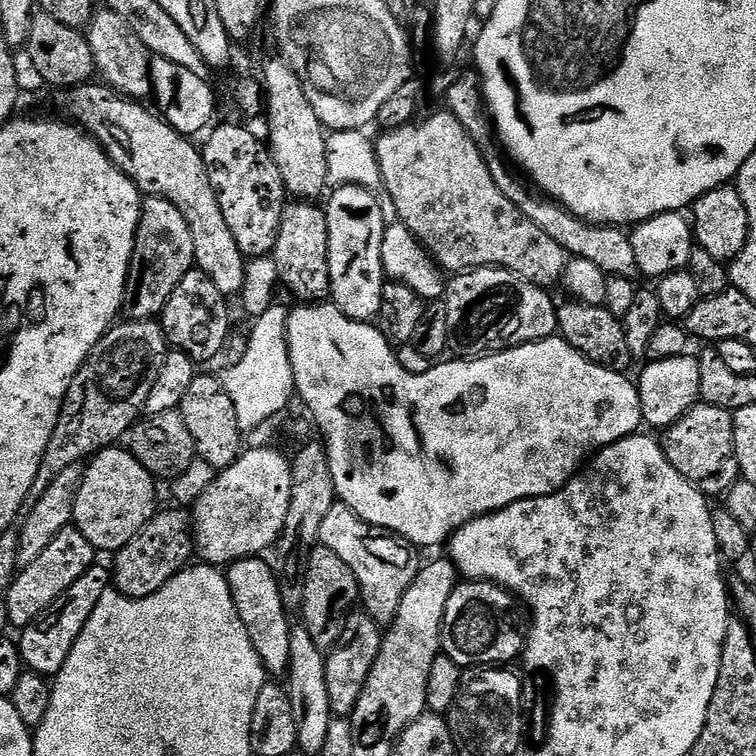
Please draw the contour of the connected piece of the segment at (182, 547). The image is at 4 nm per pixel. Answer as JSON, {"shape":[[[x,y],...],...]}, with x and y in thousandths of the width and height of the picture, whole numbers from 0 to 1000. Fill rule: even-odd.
{"shape":[[[226,669],[208,676],[200,688],[188,696],[188,701],[167,722],[152,731],[149,746],[146,746],[146,767],[152,782],[173,794],[187,794],[220,775],[231,762],[250,750],[257,735],[257,710],[251,697],[251,683],[247,676]]]}

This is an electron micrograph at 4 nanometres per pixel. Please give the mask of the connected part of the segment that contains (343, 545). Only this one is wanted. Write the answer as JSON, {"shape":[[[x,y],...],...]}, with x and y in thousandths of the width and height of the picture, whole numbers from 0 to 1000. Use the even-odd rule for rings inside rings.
{"shape":[[[448,664],[437,675],[437,680],[431,680],[431,685],[426,685],[422,718],[442,728],[442,733],[447,733],[447,738],[463,749],[476,776],[475,798],[487,816],[504,828],[517,825],[526,802],[532,802],[532,786],[542,780],[542,770],[548,770],[558,750],[557,731],[550,721],[522,704],[487,693],[474,679],[463,675],[463,669]]]}

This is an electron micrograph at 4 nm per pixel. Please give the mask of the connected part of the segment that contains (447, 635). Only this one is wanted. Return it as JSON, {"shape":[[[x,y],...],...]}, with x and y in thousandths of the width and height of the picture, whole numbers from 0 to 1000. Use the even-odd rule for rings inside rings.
{"shape":[[[619,767],[604,771],[602,780],[595,786],[595,796],[590,796],[590,812],[585,817],[582,835],[582,856],[586,866],[594,868],[610,885],[632,884],[636,881],[672,881],[689,872],[696,851],[696,825],[687,820],[672,806],[667,792],[675,788],[673,779],[663,778],[660,772],[648,767]]]}

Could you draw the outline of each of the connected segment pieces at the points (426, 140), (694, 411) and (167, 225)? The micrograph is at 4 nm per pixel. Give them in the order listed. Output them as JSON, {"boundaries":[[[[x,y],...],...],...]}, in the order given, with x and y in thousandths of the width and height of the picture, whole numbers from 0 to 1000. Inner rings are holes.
{"boundaries":[[[[583,146],[562,159],[515,169],[496,181],[497,208],[508,237],[512,263],[524,275],[528,295],[534,296],[556,316],[578,349],[593,362],[623,360],[627,354],[668,354],[689,365],[696,373],[721,384],[729,376],[739,377],[746,354],[754,343],[750,333],[728,310],[701,294],[648,235],[640,204],[624,185],[619,173],[606,161],[599,148]]],[[[930,532],[922,533],[881,567],[876,577],[876,591],[881,606],[892,616],[892,622],[897,622],[897,627],[902,627],[902,632],[911,635],[938,657],[946,659],[947,655],[951,657],[962,651],[963,644],[972,640],[979,630],[979,618],[971,601],[968,546],[962,545],[958,540]]],[[[212,259],[194,261],[188,270],[185,296],[180,300],[180,319],[164,385],[163,417],[172,423],[194,423],[210,419],[225,389],[230,389],[230,378],[235,378],[235,373],[241,373],[241,368],[246,368],[246,362],[255,358],[258,348],[257,315],[251,315],[251,299],[246,294],[241,278],[235,278],[235,272],[230,272],[224,265],[216,265]]]]}

